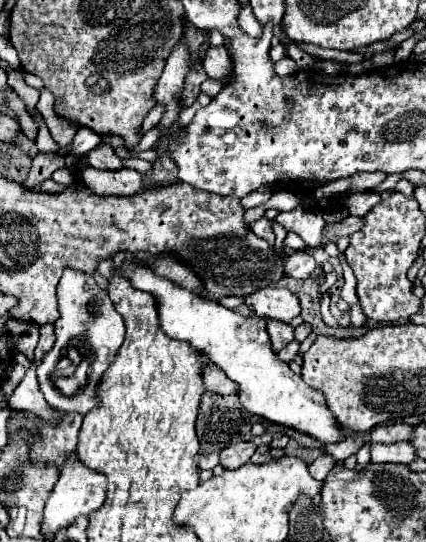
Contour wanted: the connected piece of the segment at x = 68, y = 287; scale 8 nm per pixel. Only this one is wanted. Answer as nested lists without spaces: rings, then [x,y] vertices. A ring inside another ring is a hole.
[[[68,267],[64,271],[56,295],[58,295],[58,311],[60,311],[60,317],[54,321],[56,343],[50,349],[50,353],[46,353],[42,365],[36,367],[40,391],[44,393],[50,407],[62,411],[76,411],[84,415],[96,405],[94,389],[102,373],[106,371],[106,365],[110,365],[110,357],[114,357],[114,353],[120,349],[124,341],[124,321],[122,315],[114,309],[114,303],[108,297],[108,293],[96,285],[94,277],[78,269]],[[80,365],[86,365],[84,383],[78,385],[74,393],[66,395],[62,389],[58,389],[54,381],[74,377]]]

